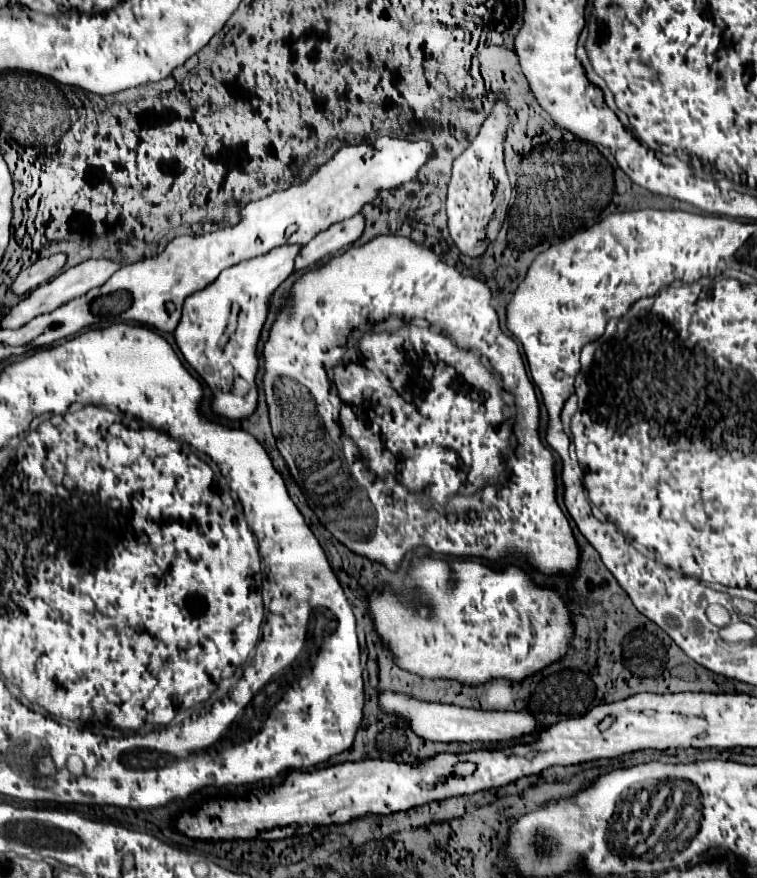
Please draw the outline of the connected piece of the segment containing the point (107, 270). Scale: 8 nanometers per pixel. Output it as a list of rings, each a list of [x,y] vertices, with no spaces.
[[[87,259],[67,271],[63,271],[61,275],[57,275],[55,279],[51,279],[49,283],[33,289],[19,305],[11,307],[11,311],[5,315],[5,319],[1,321],[1,329],[17,329],[21,325],[25,325],[27,321],[31,321],[33,317],[37,315],[43,315],[43,313],[49,313],[49,311],[55,311],[59,305],[71,301],[71,299],[77,299],[81,295],[85,295],[89,289],[95,289],[95,287],[101,287],[105,285],[105,281],[117,271],[121,269],[121,263],[119,261],[109,261],[109,259]]]

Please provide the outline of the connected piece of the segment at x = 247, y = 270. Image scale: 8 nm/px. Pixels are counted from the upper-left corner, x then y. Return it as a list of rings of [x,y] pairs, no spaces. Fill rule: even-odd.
[[[281,245],[277,249],[271,249],[267,255],[253,257],[247,261],[241,261],[225,271],[207,285],[203,291],[197,291],[185,299],[183,305],[183,317],[175,329],[177,345],[183,353],[183,357],[189,361],[189,365],[201,375],[201,379],[211,387],[213,391],[213,411],[227,417],[227,419],[245,419],[249,417],[257,407],[257,387],[255,387],[255,375],[257,375],[257,341],[259,333],[263,329],[263,323],[267,319],[265,299],[293,273],[295,269],[295,257],[301,251],[303,245]],[[233,307],[239,309],[237,313],[237,327],[233,333],[227,335],[227,327],[231,321]]]

